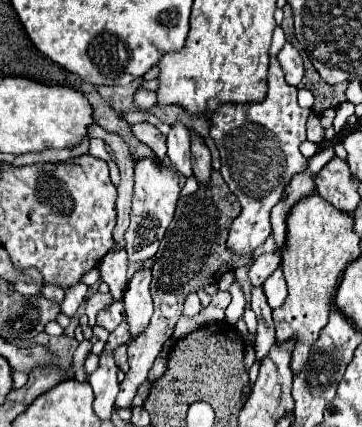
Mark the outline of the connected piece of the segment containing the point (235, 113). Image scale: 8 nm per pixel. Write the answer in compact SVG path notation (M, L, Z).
M272 58L268 68L268 92L262 102L222 104L210 116L210 138L216 142L222 158L220 174L242 204L242 212L232 222L228 236L228 248L234 252L250 254L270 236L270 210L280 200L284 184L306 164L298 148L306 140L310 110L298 106L296 92L296 88L286 84L278 60Z

